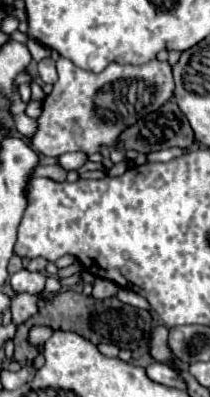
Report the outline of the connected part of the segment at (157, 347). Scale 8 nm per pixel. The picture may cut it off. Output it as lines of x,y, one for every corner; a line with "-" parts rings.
155,327
153,329
151,355
161,363
169,363
171,361
171,353
169,353
169,345
167,345
167,327

